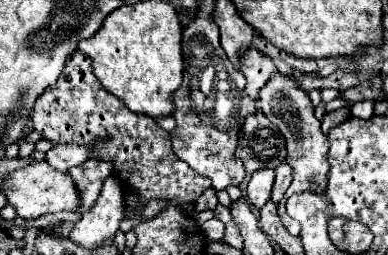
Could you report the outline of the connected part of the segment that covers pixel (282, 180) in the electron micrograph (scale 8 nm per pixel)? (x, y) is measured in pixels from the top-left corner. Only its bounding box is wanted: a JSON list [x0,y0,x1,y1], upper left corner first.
[271,163,293,203]

